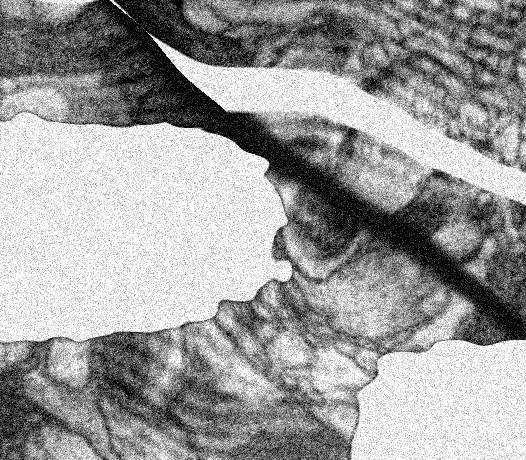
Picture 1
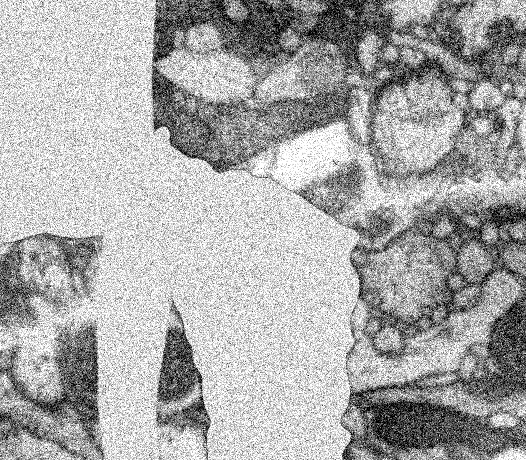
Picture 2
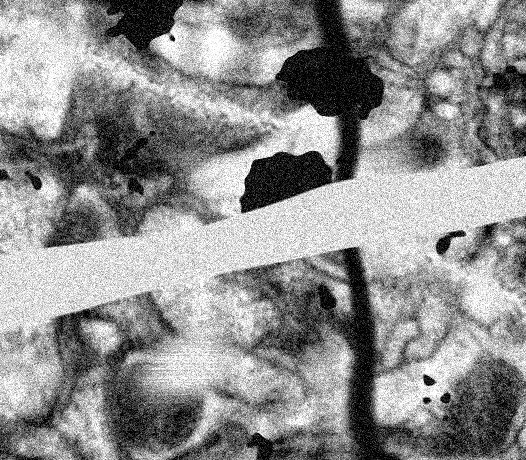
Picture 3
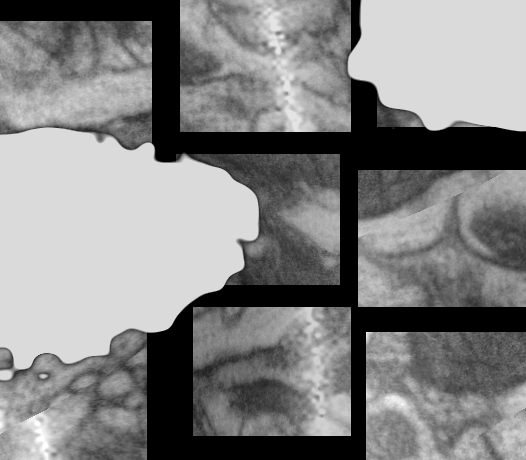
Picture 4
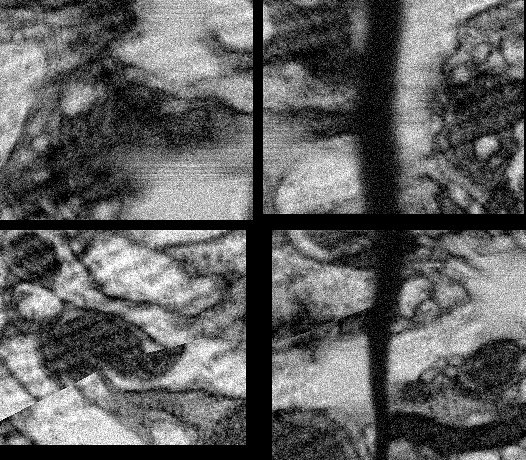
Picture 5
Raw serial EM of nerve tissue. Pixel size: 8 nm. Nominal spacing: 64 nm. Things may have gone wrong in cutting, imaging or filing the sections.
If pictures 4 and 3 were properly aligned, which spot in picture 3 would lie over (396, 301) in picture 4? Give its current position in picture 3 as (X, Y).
(249, 321)

